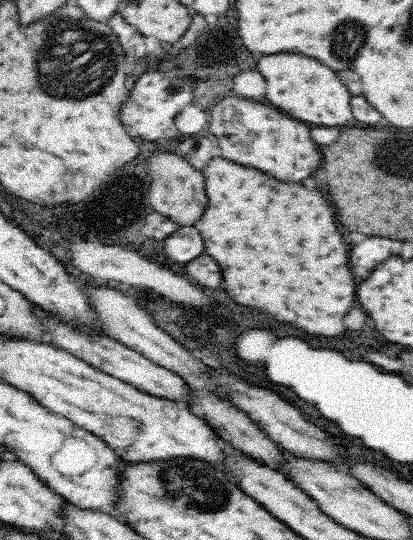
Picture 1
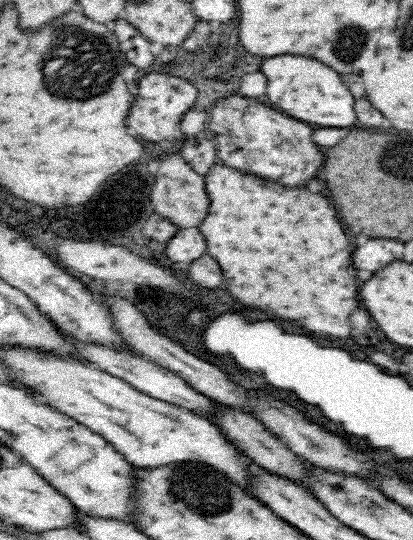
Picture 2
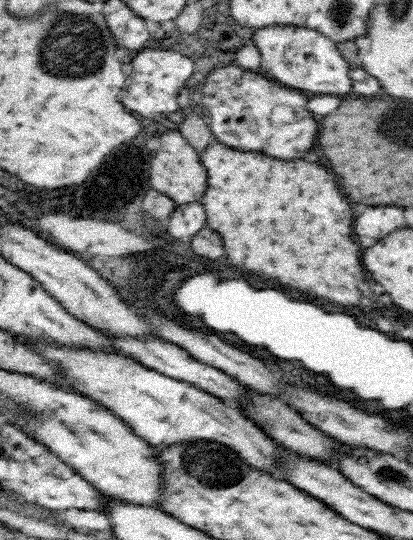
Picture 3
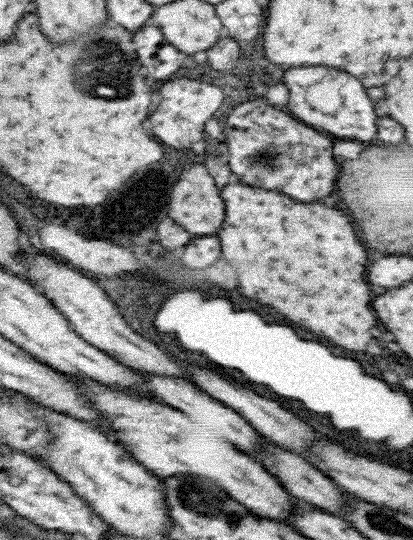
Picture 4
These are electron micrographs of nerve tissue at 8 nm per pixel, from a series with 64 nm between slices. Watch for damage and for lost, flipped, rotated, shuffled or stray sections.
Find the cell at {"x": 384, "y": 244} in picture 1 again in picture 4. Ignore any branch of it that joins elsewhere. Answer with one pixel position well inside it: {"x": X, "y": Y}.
{"x": 388, "y": 271}

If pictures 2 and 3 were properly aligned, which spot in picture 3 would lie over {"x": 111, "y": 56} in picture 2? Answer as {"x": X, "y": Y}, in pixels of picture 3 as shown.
{"x": 101, "y": 33}

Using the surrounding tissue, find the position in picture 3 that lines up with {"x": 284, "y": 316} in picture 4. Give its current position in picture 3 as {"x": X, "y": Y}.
{"x": 278, "y": 278}

